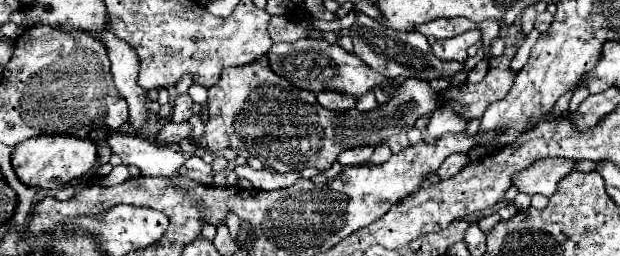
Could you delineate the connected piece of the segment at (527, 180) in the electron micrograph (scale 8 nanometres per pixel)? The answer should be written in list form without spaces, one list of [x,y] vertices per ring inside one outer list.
[[[552,157],[552,159],[536,161],[532,167],[520,171],[514,177],[514,185],[520,191],[528,193],[528,195],[542,193],[542,195],[550,197],[558,189],[558,183],[568,173],[572,173],[574,167],[576,167],[576,161],[562,159],[562,157]]]

